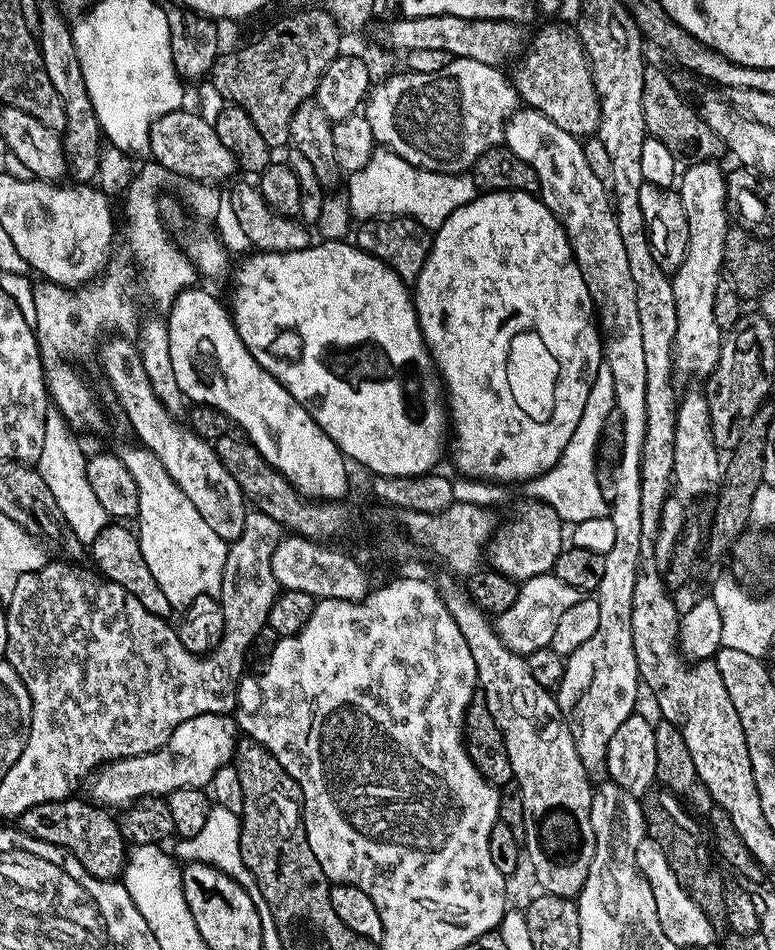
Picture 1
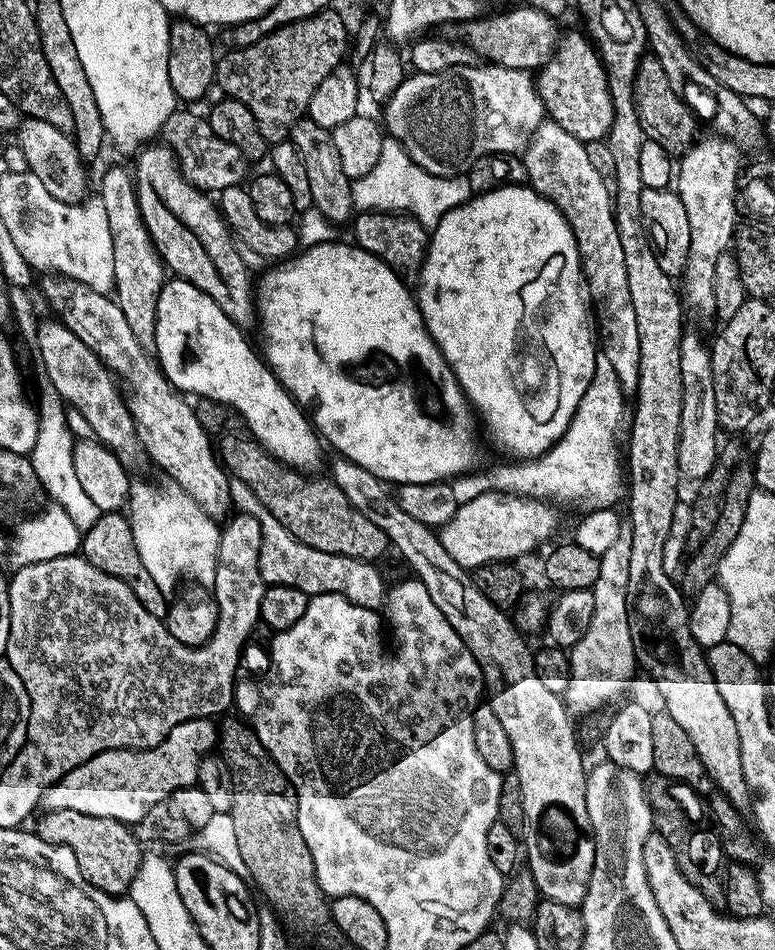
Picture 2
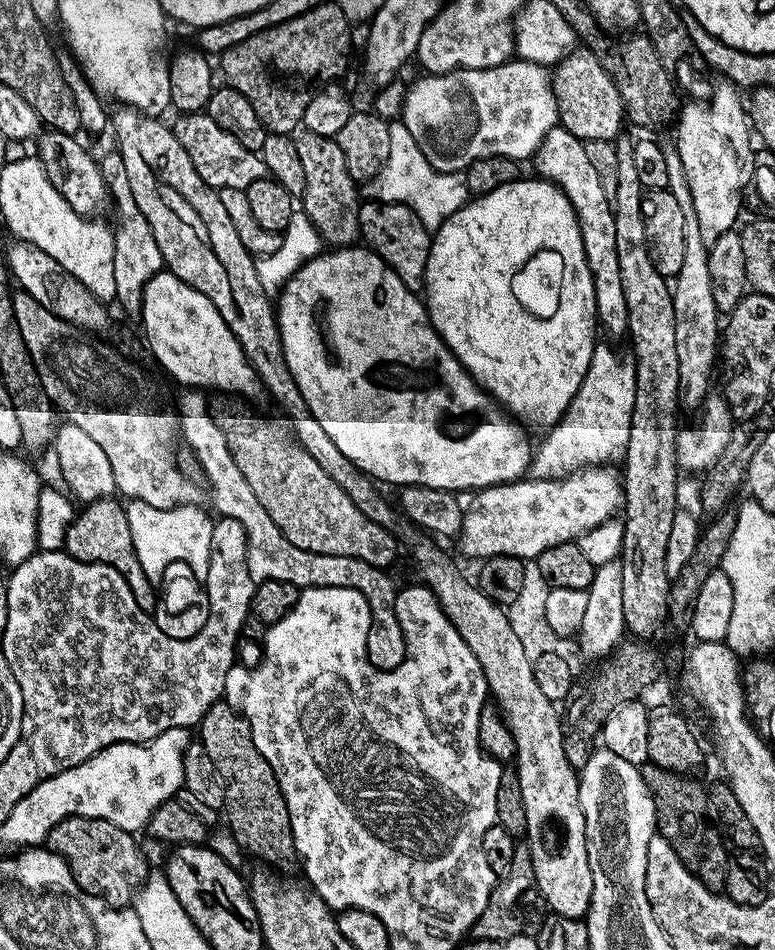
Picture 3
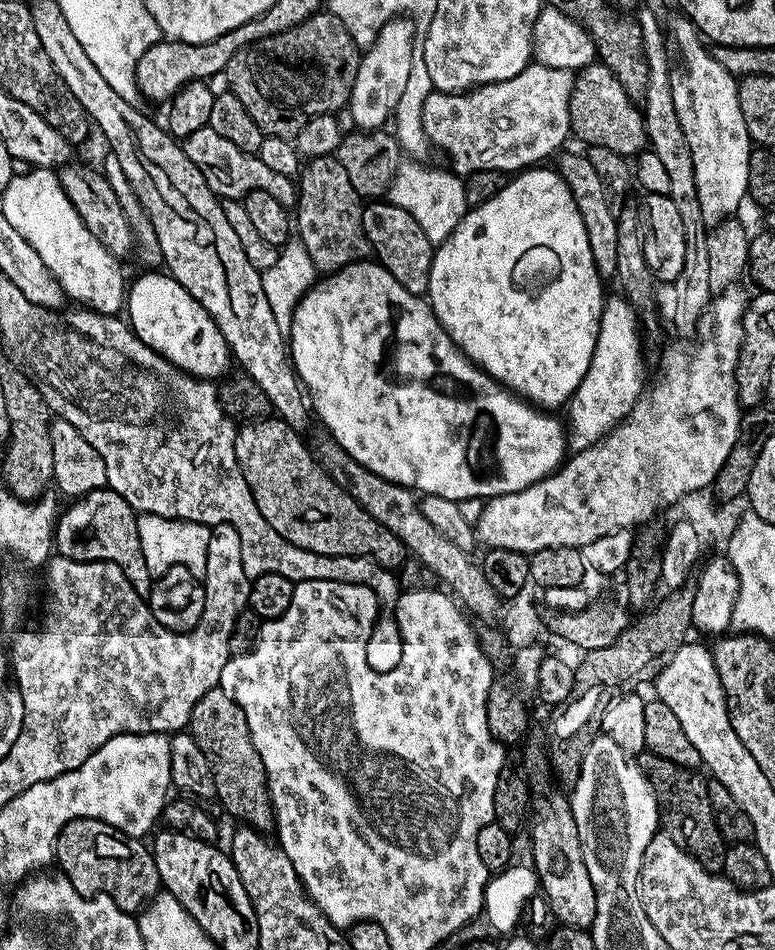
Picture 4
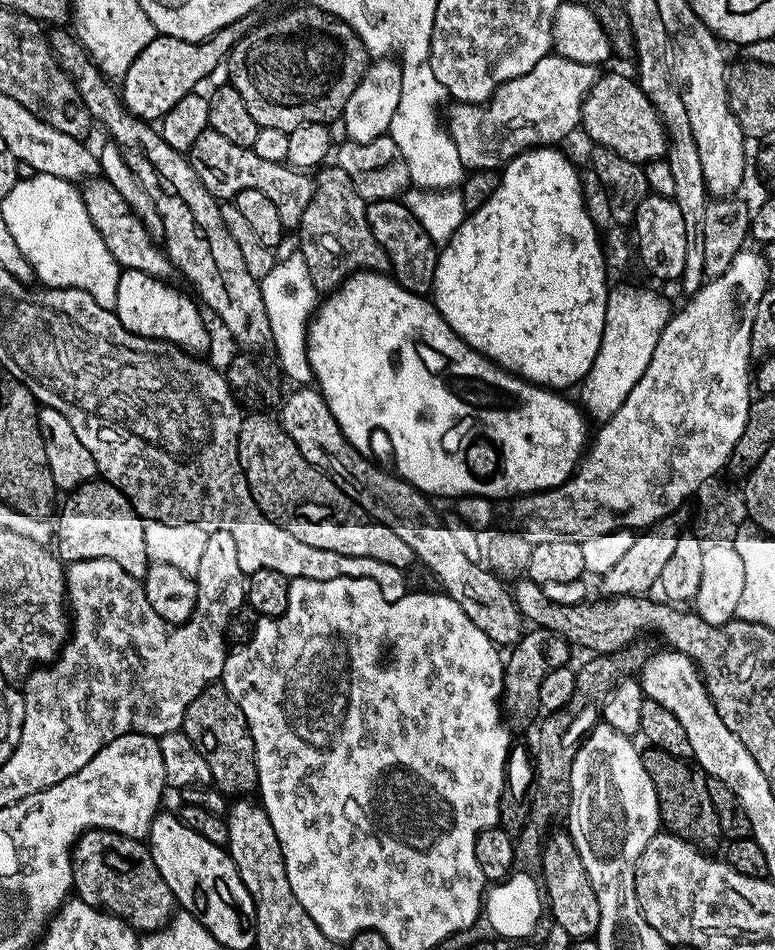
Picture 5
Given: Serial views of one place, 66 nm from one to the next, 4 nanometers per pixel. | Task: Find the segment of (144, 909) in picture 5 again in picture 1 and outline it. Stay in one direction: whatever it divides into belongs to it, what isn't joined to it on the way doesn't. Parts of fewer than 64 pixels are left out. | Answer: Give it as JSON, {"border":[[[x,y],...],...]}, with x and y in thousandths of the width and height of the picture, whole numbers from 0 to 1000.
{"border":[[[112,841],[71,842],[54,844],[49,848],[39,848],[23,861],[23,872],[39,882],[49,882],[54,886],[65,886],[76,893],[84,893],[121,924],[128,926],[150,926],[160,917],[160,907],[165,903],[166,894],[155,877],[151,860],[141,852]]]}

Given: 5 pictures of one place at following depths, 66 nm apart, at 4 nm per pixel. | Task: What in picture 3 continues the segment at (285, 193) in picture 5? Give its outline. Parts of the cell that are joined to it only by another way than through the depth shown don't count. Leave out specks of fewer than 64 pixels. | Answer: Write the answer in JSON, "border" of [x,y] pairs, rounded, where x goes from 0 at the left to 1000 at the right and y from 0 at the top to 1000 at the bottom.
{"border":[[[262,117],[237,120],[232,127],[225,131],[225,138],[230,149],[235,149],[235,158],[245,162],[245,171],[250,171],[250,179],[261,183],[261,192],[266,192],[280,200],[285,198],[312,198],[323,196],[323,192],[342,188],[341,171],[332,161],[317,158],[312,149],[297,145],[276,124],[271,124]]]}

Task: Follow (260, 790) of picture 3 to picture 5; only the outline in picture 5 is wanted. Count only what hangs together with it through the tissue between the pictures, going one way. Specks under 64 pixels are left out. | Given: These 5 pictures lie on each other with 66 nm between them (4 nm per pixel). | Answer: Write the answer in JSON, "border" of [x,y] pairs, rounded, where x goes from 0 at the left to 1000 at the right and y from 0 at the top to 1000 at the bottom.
{"border":[[[288,719],[272,720],[270,724],[263,724],[250,739],[240,747],[236,771],[245,781],[266,798],[266,806],[271,806],[274,825],[284,828],[294,837],[294,840],[315,840],[321,836],[329,835],[333,829],[333,806],[330,805],[330,791],[328,789],[328,777],[320,774],[320,761],[312,752],[312,747],[303,737],[297,735],[297,731],[290,726]]]}

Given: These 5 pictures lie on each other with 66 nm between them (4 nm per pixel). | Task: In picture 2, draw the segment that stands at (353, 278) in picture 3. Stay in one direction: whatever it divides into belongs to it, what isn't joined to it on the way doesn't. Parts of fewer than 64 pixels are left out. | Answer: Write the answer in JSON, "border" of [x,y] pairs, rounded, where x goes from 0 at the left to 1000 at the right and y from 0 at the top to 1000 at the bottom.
{"border":[[[430,255],[394,260],[386,267],[347,281],[351,283],[337,295],[333,295],[328,303],[328,311],[333,329],[333,346],[335,345],[335,354],[341,357],[339,378],[378,421],[388,427],[395,427],[409,456],[422,466],[425,463],[434,471],[432,475],[437,479],[446,481],[452,486],[462,486],[462,491],[477,495],[477,499],[483,499],[489,505],[506,512],[561,509],[610,496],[615,492],[617,439],[609,426],[604,424],[604,420],[599,418],[599,412],[594,409],[591,398],[581,389],[575,377],[565,368],[560,356],[554,352],[533,304],[528,300],[520,299],[514,293],[514,288],[508,288],[508,284],[503,284],[503,280],[498,280],[498,276],[493,276],[483,267],[459,260],[454,255],[439,256]]]}

